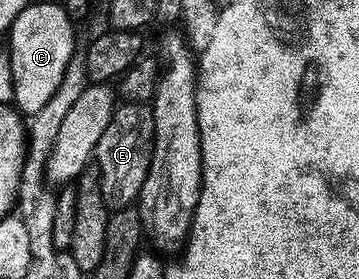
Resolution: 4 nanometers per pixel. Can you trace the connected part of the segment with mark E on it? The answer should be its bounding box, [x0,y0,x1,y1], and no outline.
[94,102,154,209]

